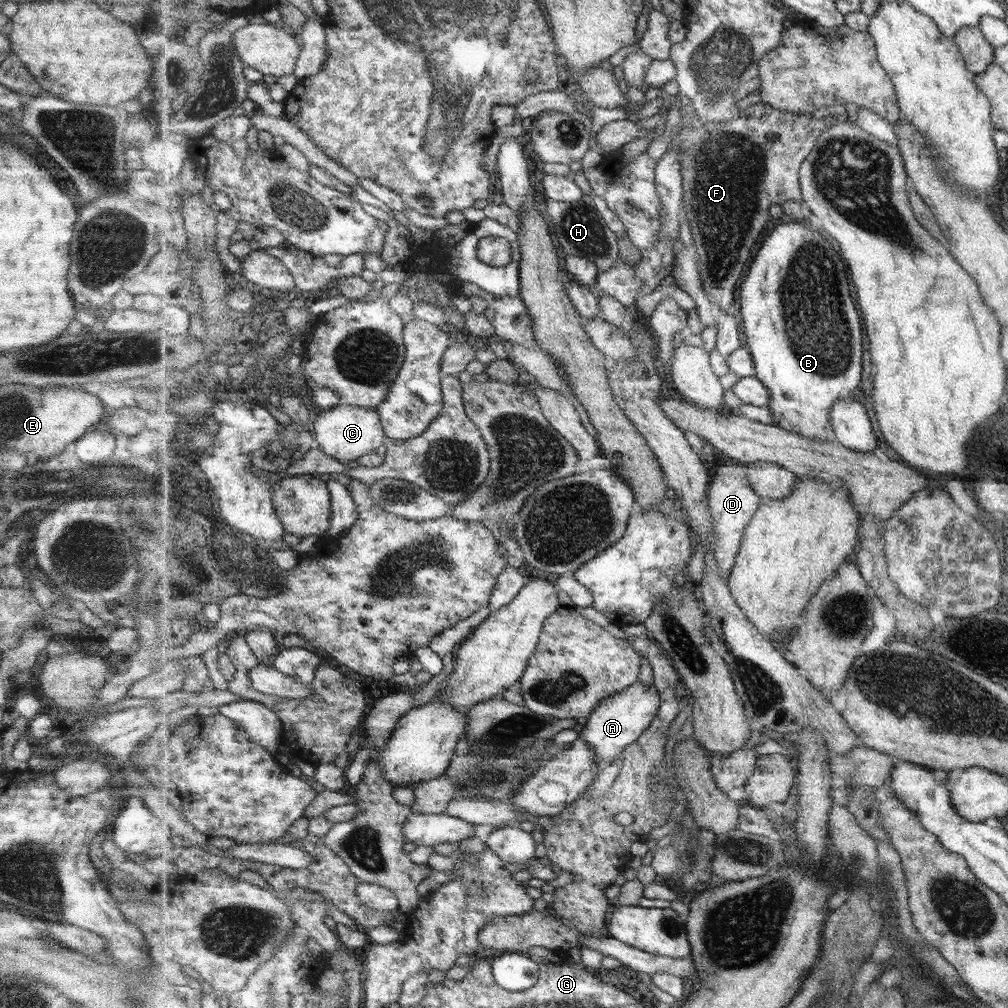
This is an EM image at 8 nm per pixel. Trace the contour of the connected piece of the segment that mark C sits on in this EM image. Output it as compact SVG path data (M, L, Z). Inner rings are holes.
M347 402L316 413L312 427L318 448L343 464L357 462L361 456L375 453L375 450L379 446L385 446L389 439L378 407L353 406Z

